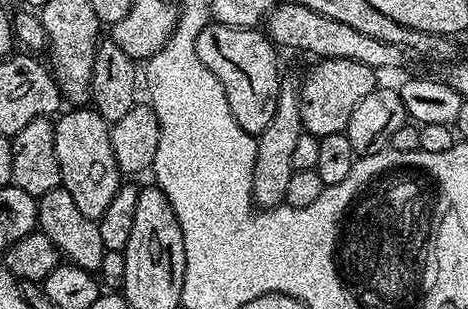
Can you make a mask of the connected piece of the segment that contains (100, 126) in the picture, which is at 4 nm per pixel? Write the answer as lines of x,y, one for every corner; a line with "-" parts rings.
76,106
55,121
54,154
58,154
60,183
86,218
98,221
122,185
122,173
110,144
110,124
91,106

